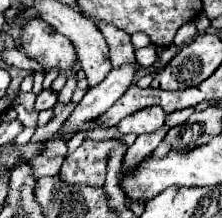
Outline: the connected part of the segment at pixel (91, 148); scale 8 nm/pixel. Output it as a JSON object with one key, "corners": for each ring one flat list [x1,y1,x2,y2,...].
{"corners":[[84,140,82,146,66,156,62,164,62,172,58,178,62,184,90,184,90,186,104,186,106,170,108,170,108,152,124,146,122,140]]}

